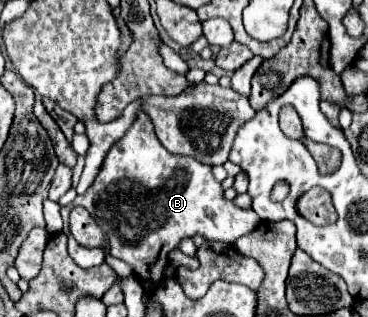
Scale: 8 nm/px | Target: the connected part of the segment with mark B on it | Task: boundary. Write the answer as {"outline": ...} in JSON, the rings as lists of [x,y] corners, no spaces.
{"outline":[[[137,115],[129,131],[107,151],[93,185],[83,195],[77,195],[73,205],[81,205],[93,215],[93,219],[107,237],[109,253],[113,257],[129,263],[137,279],[141,279],[143,283],[157,285],[163,279],[163,269],[167,267],[169,251],[177,249],[183,239],[201,235],[207,241],[221,241],[233,245],[235,239],[257,229],[261,217],[253,209],[241,209],[233,201],[227,201],[223,197],[223,187],[213,179],[209,165],[199,163],[191,157],[173,155],[159,143],[157,135],[147,135],[155,135],[153,123],[149,115]]]}

